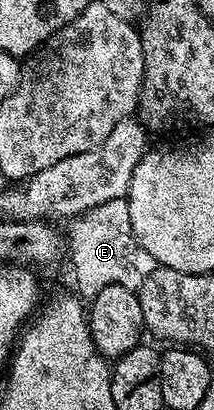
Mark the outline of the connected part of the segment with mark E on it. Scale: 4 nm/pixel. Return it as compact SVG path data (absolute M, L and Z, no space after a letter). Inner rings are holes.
M126 198L114 199L91 211L84 211L83 223L75 223L75 227L67 223L65 231L75 231L75 259L71 263L79 263L79 279L83 279L87 301L95 298L91 291L101 293L101 289L109 285L138 289L156 269L156 261L149 249L145 249L133 233Z

